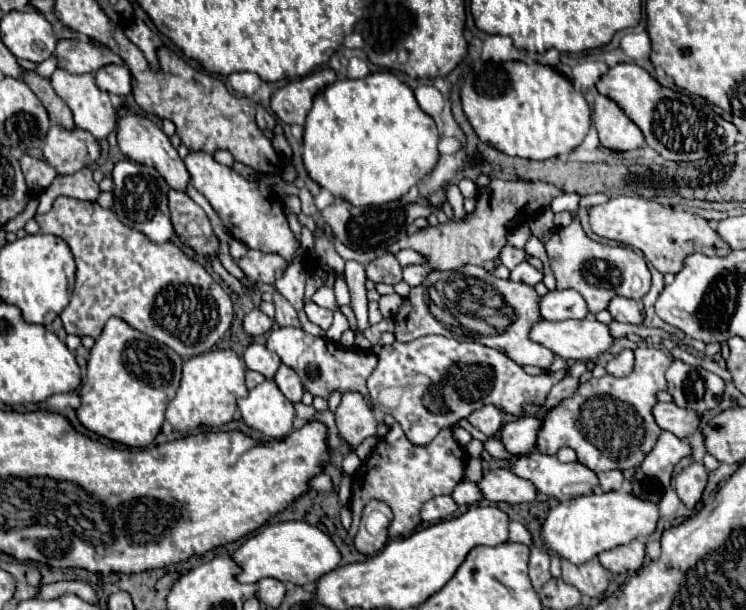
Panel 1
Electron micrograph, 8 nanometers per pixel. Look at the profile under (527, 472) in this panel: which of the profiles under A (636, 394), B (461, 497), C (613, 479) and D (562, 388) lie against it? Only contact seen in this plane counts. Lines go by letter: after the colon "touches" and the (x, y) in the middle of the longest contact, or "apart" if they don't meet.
A: touches (586, 466)
B: apart
C: touches (597, 482)
D: apart

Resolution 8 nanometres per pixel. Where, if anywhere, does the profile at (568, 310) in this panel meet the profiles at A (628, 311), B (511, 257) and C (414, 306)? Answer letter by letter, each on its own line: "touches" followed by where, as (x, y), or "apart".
A: apart
B: apart
C: touches (539, 308)

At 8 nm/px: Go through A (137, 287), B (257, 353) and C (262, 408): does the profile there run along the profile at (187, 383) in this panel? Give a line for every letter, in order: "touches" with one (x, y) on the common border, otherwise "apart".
A: touches (200, 353)
B: touches (243, 362)
C: touches (237, 400)

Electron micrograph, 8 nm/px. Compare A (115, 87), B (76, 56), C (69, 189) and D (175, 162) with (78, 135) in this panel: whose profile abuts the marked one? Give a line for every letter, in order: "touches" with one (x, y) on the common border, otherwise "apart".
A: apart
B: apart
C: touches (75, 172)
D: apart

